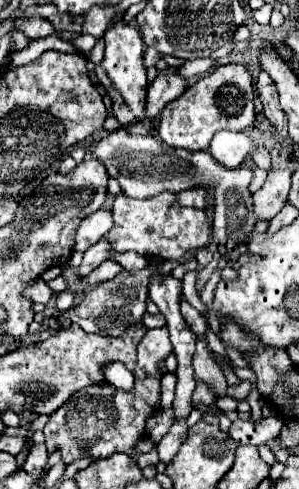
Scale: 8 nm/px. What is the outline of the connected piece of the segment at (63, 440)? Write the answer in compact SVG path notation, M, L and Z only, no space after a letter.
M168 327L150 329L138 345L138 365L134 369L136 385L132 391L122 391L112 385L92 385L74 393L56 413L50 415L44 435L48 447L48 469L56 463L72 463L80 457L104 459L112 453L138 455L134 449L136 441L144 437L146 419L158 409L160 399L160 371L158 361L166 359L172 353L172 343L168 339Z

